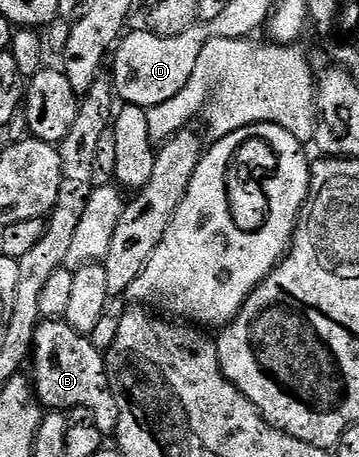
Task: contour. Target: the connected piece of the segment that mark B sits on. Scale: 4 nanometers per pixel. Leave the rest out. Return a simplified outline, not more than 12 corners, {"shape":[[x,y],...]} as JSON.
{"shape":[[65,320],[34,333],[32,385],[43,407],[118,429],[103,351]]}

